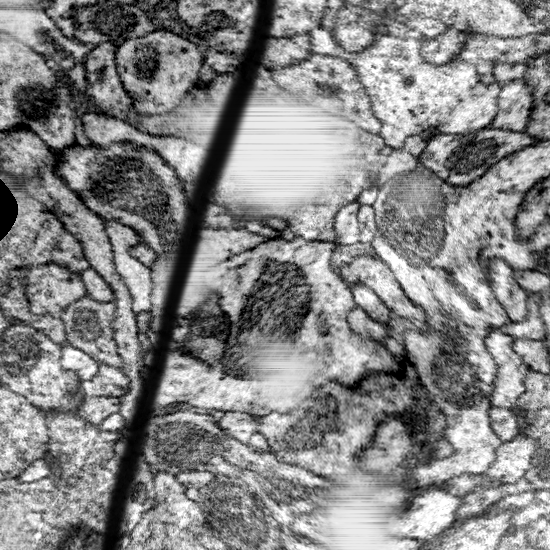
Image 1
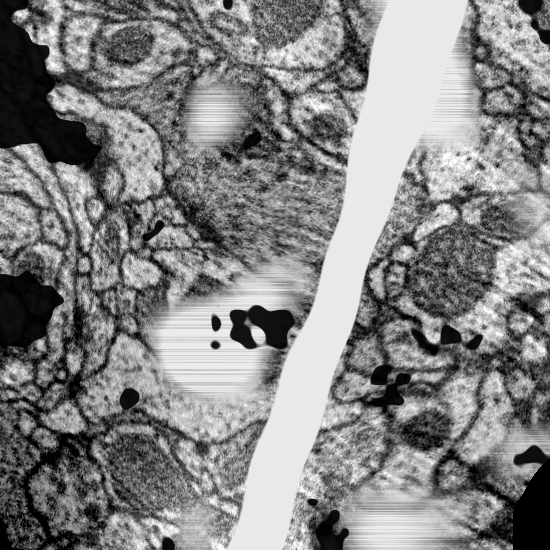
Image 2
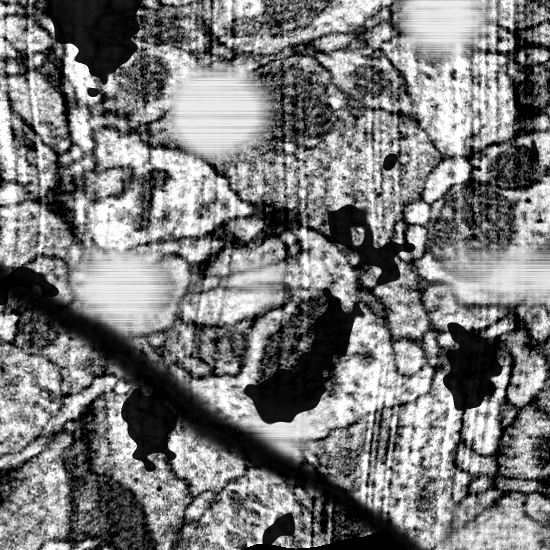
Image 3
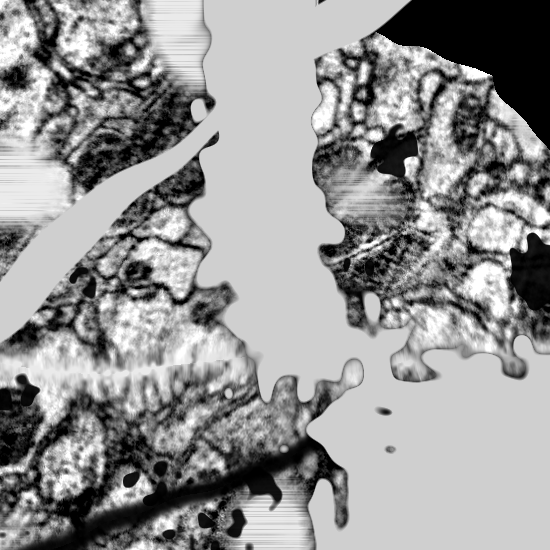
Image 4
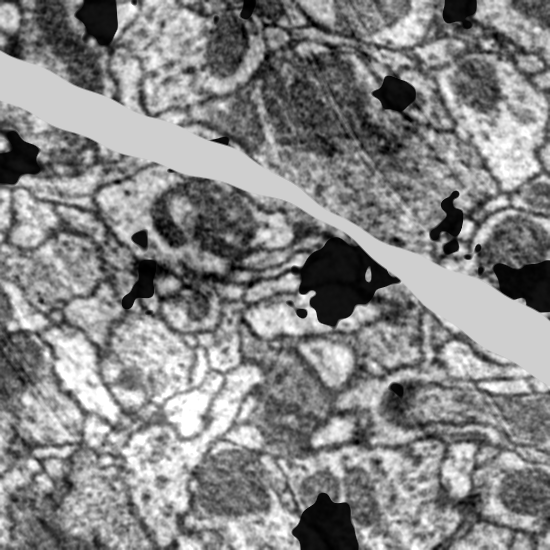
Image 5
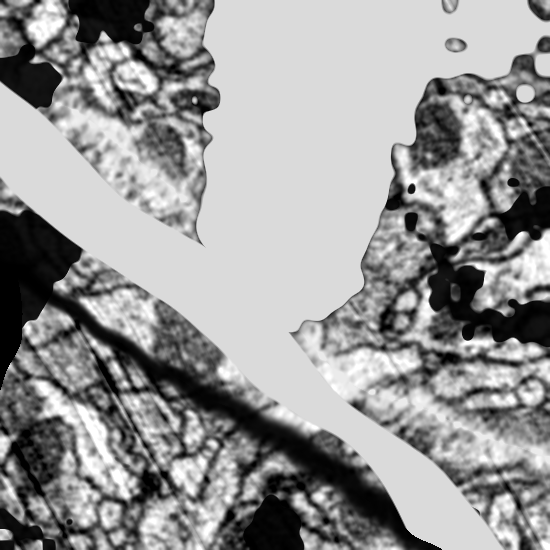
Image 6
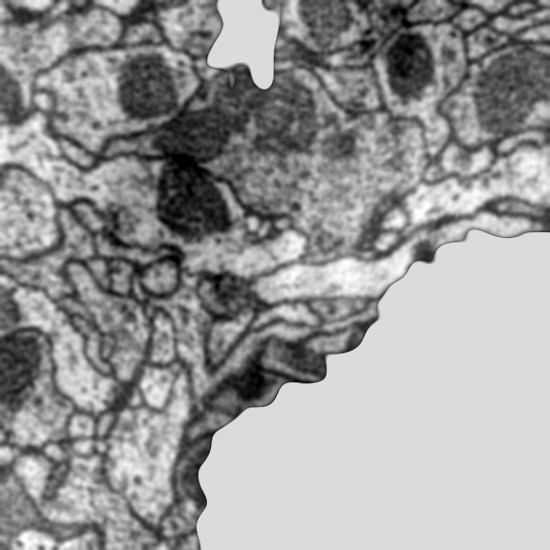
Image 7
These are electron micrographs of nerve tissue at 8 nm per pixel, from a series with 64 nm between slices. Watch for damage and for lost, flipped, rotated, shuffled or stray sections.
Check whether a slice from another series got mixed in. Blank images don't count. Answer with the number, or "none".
4

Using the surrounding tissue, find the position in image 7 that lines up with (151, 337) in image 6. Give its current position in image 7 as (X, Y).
(153, 199)

